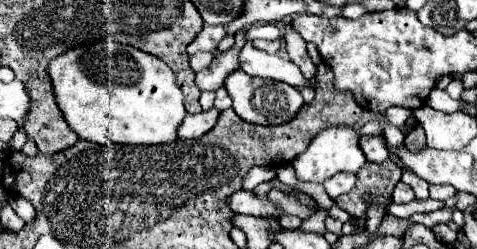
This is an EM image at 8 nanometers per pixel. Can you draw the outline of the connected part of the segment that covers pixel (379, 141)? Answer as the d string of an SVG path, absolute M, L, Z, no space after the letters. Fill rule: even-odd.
M361 136L361 152L369 162L385 162L389 158L389 150L383 136Z

